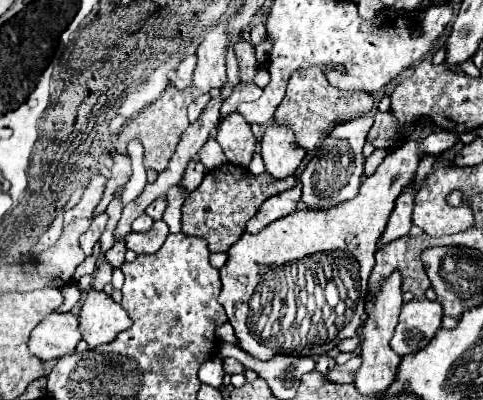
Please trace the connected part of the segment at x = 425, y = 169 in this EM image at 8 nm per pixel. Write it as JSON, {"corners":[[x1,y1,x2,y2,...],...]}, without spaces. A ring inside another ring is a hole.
{"corners":[[431,156,431,158,427,158,427,160,421,160,419,162,419,168,417,168,417,172,415,172,415,176,413,176,413,182,421,182,427,174,429,174,429,170,433,168,433,162,437,160,437,156]]}

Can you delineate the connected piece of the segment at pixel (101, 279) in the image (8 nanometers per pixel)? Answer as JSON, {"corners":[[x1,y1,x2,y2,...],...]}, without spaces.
{"corners":[[103,260,103,262,97,266,95,274,93,274,93,278,95,278,95,280,93,280,93,288,95,288,95,290,103,290,103,286,111,282,111,272,113,272,113,266,111,266,107,260]]}

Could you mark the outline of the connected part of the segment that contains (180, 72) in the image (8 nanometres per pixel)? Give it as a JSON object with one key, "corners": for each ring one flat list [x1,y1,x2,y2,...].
{"corners":[[191,54,191,56,185,56,185,58,181,60,181,64,177,66,177,74,175,74,173,84,175,84,179,90,183,90,183,88,187,88,187,86,191,84,193,68,195,68,195,56,193,56,193,54]]}

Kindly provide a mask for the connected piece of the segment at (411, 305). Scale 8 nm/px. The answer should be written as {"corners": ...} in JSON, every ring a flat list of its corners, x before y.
{"corners":[[411,300,401,308,399,322,395,326,395,334,391,338,391,348,399,354,415,354,425,348,435,332,441,328,443,308,435,300]]}

